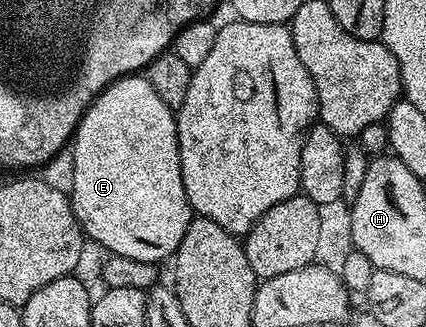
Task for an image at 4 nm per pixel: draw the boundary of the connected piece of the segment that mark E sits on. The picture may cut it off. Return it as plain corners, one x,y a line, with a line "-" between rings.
132,73
122,79
115,80
110,87
106,87
101,94
94,99
94,102
83,114
83,120
79,122
73,136
73,146
70,148
73,157
73,185
69,188
69,198
71,208
77,217
79,226
83,229
83,234
88,240
100,243
104,247
104,252
121,257
129,257
133,261
145,261
146,263
162,264
162,259
170,260
175,251
181,245
185,233
189,229
193,212
191,203
185,193
185,185
181,177
181,165
179,164
179,142
175,132
175,115
173,111
165,105
164,101
153,91
153,86
142,74

